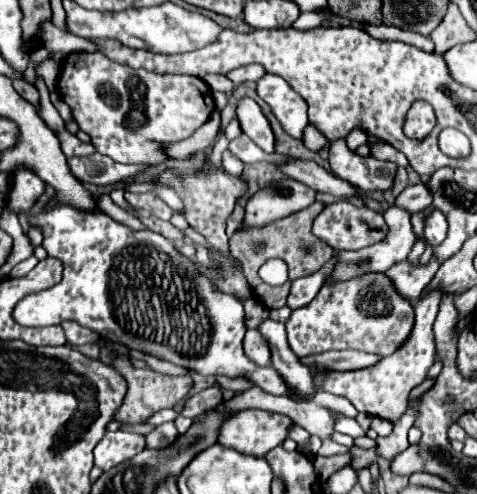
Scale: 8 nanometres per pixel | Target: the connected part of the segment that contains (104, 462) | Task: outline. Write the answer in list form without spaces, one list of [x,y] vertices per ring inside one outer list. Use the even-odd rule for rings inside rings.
[[[107,432],[95,446],[95,466],[101,470],[111,470],[141,450],[145,450],[145,436],[131,432]]]

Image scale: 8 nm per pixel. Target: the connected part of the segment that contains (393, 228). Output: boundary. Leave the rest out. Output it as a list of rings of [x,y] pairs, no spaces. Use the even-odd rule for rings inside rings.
[[[387,208],[385,212],[385,220],[387,220],[387,226],[389,226],[389,232],[387,232],[387,238],[381,240],[379,244],[371,246],[371,248],[363,248],[363,250],[357,250],[357,252],[337,252],[339,256],[339,264],[335,266],[333,274],[329,276],[327,282],[331,280],[347,280],[351,276],[359,276],[363,272],[385,272],[387,268],[391,268],[391,264],[399,262],[399,260],[405,260],[413,248],[413,244],[419,240],[419,236],[411,230],[411,222],[409,222],[409,216],[407,212],[403,212],[401,208]]]

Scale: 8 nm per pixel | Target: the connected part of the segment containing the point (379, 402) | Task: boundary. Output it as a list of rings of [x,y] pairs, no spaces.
[[[433,290],[427,298],[415,302],[415,324],[409,334],[409,338],[391,354],[381,358],[377,364],[361,368],[361,370],[351,370],[351,372],[321,372],[313,378],[315,388],[331,392],[335,396],[347,398],[359,412],[365,412],[369,416],[385,418],[385,420],[399,420],[399,416],[407,408],[407,396],[413,390],[413,386],[423,382],[423,376],[427,374],[427,368],[431,366],[431,360],[435,358],[435,338],[433,338],[433,322],[437,316],[439,300],[441,300],[439,290]]]

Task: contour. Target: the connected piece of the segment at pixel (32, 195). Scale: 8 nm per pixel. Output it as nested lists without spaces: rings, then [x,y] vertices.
[[[21,168],[13,176],[13,186],[7,206],[13,208],[15,212],[31,212],[43,190],[45,190],[45,182],[39,180],[33,172]]]

